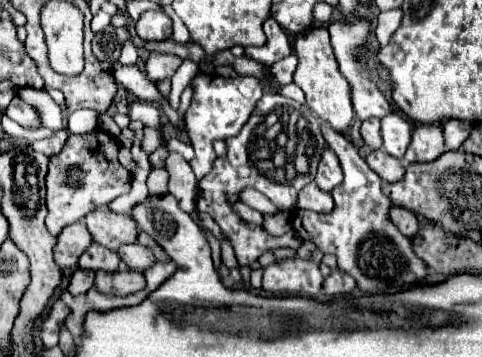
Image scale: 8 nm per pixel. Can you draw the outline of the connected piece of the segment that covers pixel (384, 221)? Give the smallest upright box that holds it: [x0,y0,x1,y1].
[294,123,428,295]

